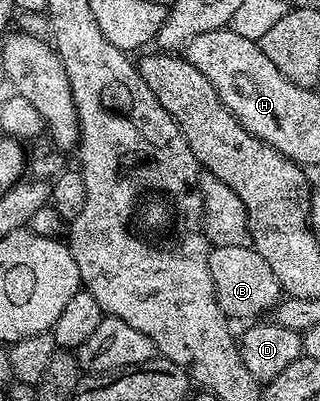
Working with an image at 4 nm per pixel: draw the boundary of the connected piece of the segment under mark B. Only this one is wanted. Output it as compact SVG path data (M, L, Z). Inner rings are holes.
M247 244L245 246L216 246L210 252L210 271L212 272L212 280L214 281L214 290L218 294L218 303L222 311L226 313L227 319L234 318L250 318L246 320L254 320L265 312L273 311L283 297L282 285L276 280L276 276L272 276L272 268L268 268L264 256L256 253L253 246Z

